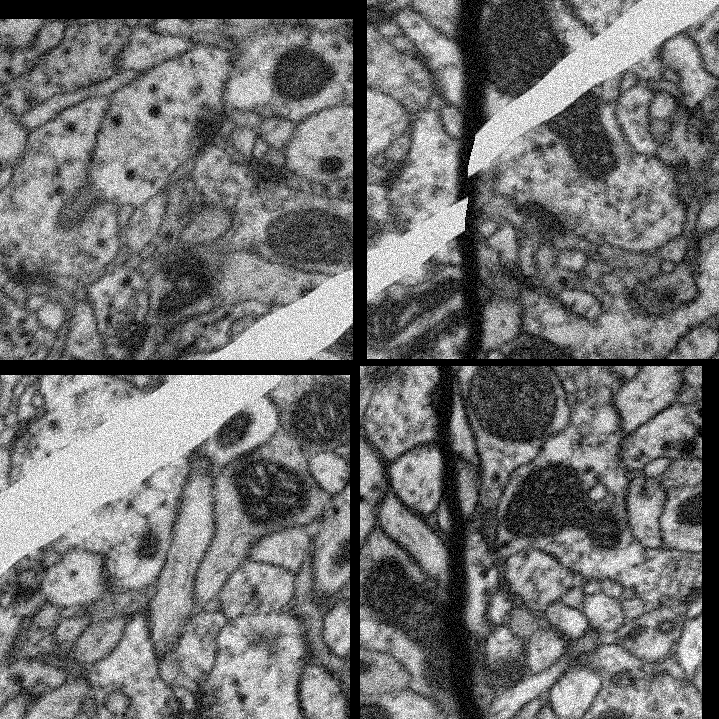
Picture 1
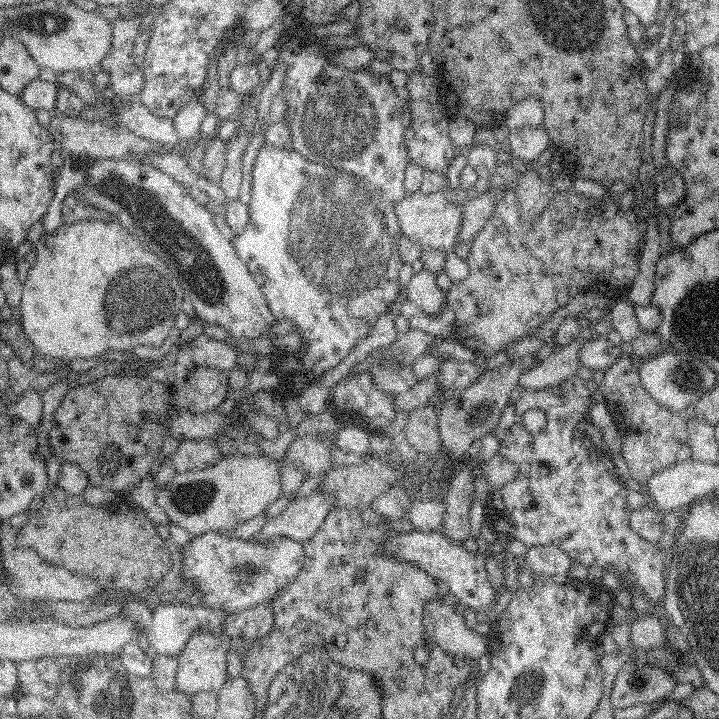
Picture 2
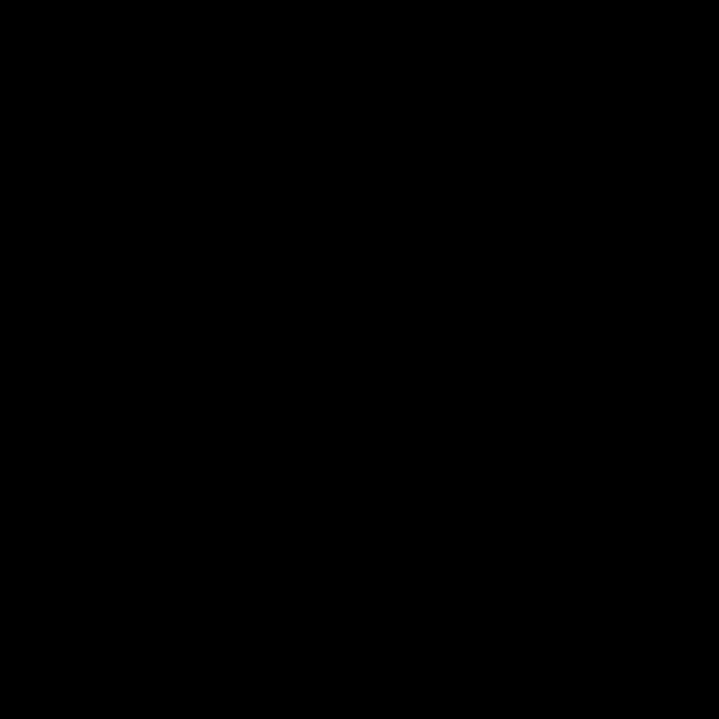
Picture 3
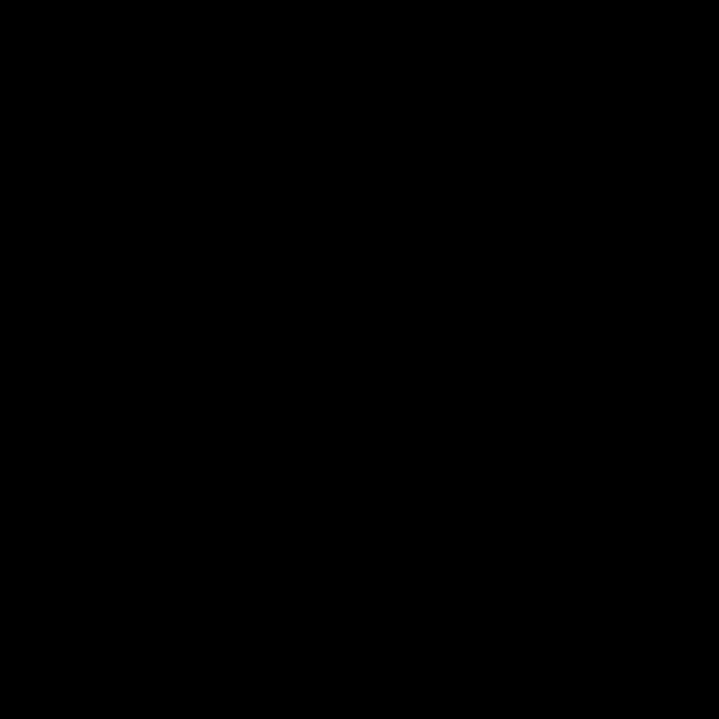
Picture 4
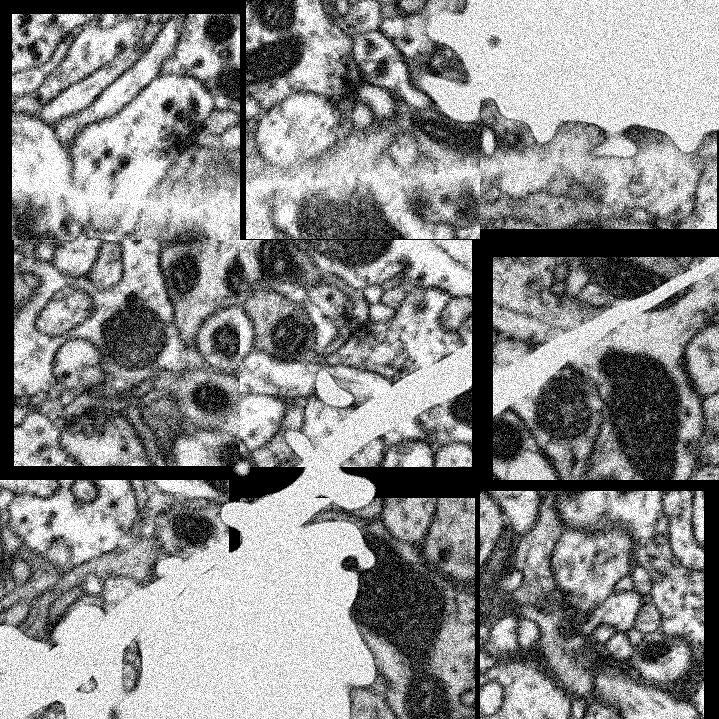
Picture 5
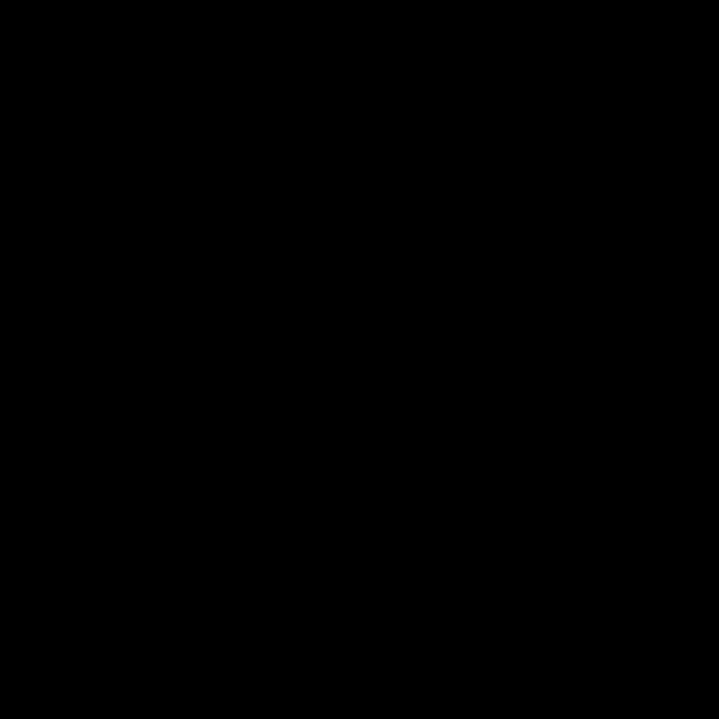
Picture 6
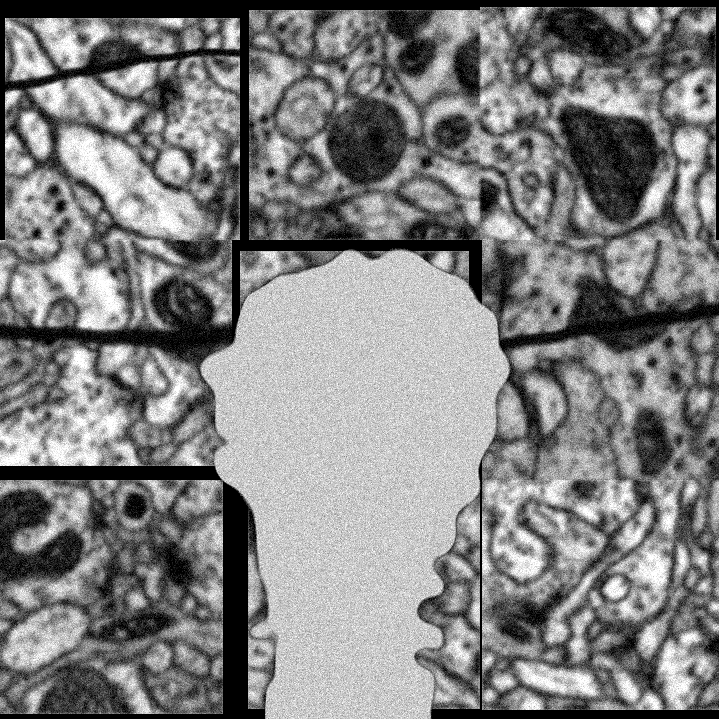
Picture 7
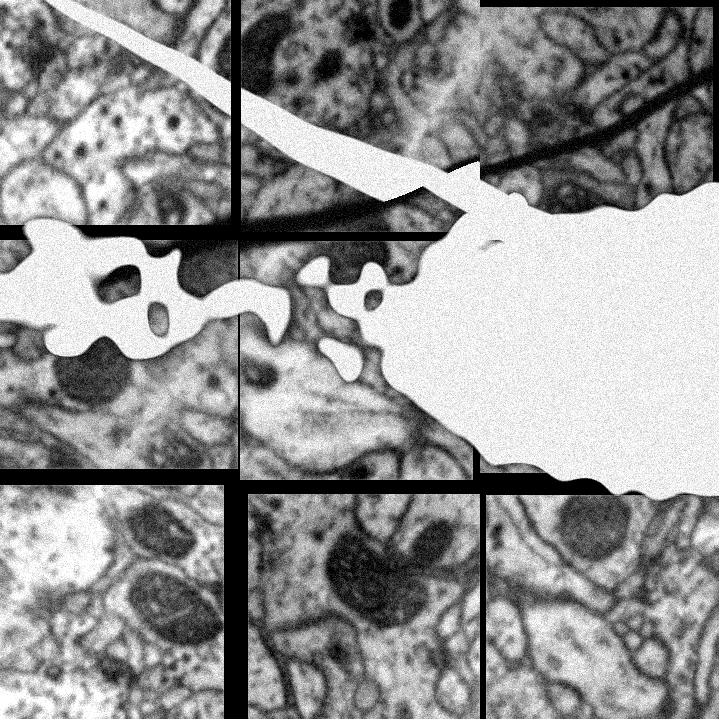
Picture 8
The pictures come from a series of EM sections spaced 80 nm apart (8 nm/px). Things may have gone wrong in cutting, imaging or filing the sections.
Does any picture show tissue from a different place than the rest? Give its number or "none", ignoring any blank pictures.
2

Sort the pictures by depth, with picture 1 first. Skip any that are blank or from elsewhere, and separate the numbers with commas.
1, 5, 7, 8

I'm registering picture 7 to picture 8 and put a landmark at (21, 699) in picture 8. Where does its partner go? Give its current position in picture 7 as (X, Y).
(27, 429)

